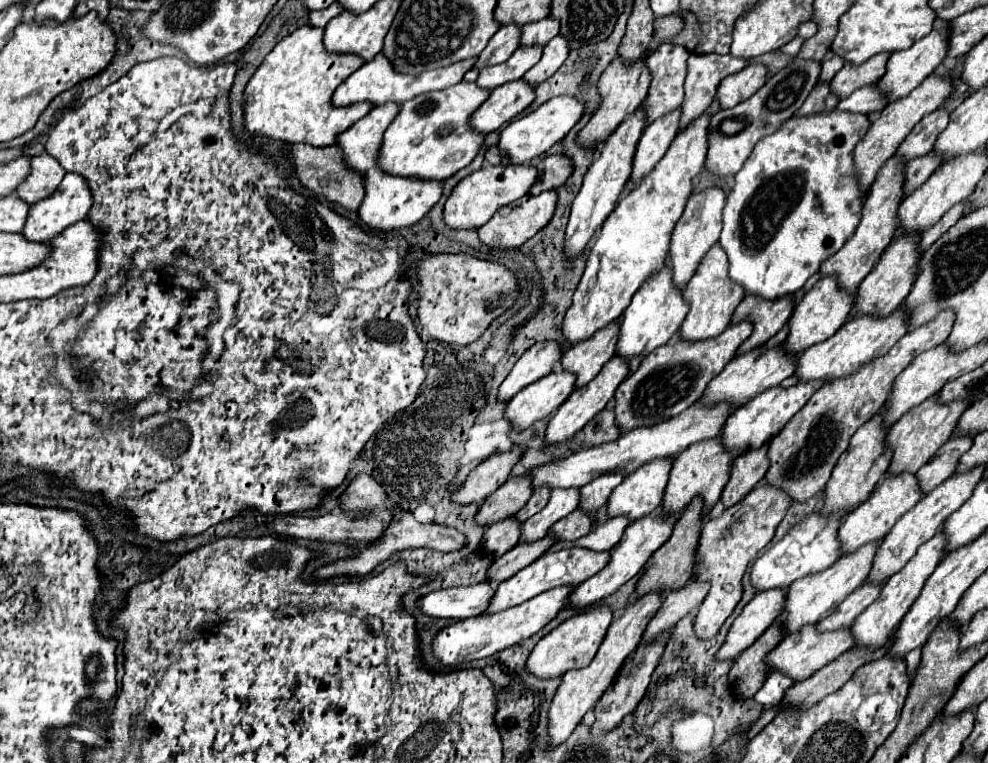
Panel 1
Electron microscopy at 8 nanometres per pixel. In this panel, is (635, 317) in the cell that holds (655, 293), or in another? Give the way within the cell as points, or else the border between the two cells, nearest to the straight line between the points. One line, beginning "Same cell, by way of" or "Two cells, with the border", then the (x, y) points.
Same cell, by way of (648, 306)

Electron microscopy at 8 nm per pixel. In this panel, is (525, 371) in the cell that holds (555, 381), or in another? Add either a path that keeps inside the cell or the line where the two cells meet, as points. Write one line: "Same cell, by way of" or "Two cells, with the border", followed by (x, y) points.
Two cells, with the border (505, 403), (508, 403), (520, 390), (529, 386), (532, 382), (547, 376), (556, 367)

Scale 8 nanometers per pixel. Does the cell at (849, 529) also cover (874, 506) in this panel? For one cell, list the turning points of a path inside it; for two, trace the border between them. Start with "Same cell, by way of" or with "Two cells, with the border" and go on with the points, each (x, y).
Same cell, by way of (861, 515)

